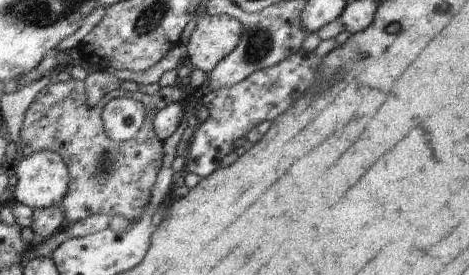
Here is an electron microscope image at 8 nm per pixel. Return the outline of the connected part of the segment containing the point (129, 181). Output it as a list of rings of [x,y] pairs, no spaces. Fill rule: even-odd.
[[[71,79],[68,82],[49,84],[36,96],[26,112],[21,131],[20,156],[31,156],[38,150],[51,149],[64,158],[72,179],[67,199],[61,204],[67,213],[68,223],[98,214],[111,218],[122,215],[134,223],[148,208],[152,189],[164,163],[164,143],[155,132],[154,118],[168,104],[180,101],[183,101],[182,91],[175,86],[165,86],[151,95],[114,90],[105,95],[100,103],[92,106],[85,80]],[[116,98],[141,101],[148,110],[142,129],[131,140],[117,142],[106,131],[103,109]]]

